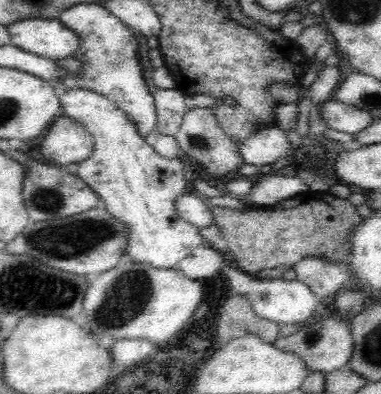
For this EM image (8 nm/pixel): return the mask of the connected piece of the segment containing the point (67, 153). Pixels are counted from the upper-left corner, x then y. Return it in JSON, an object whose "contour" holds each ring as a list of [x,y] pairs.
{"contour":[[[66,114],[58,115],[39,148],[51,164],[81,163],[94,150],[94,137],[84,124]]]}

